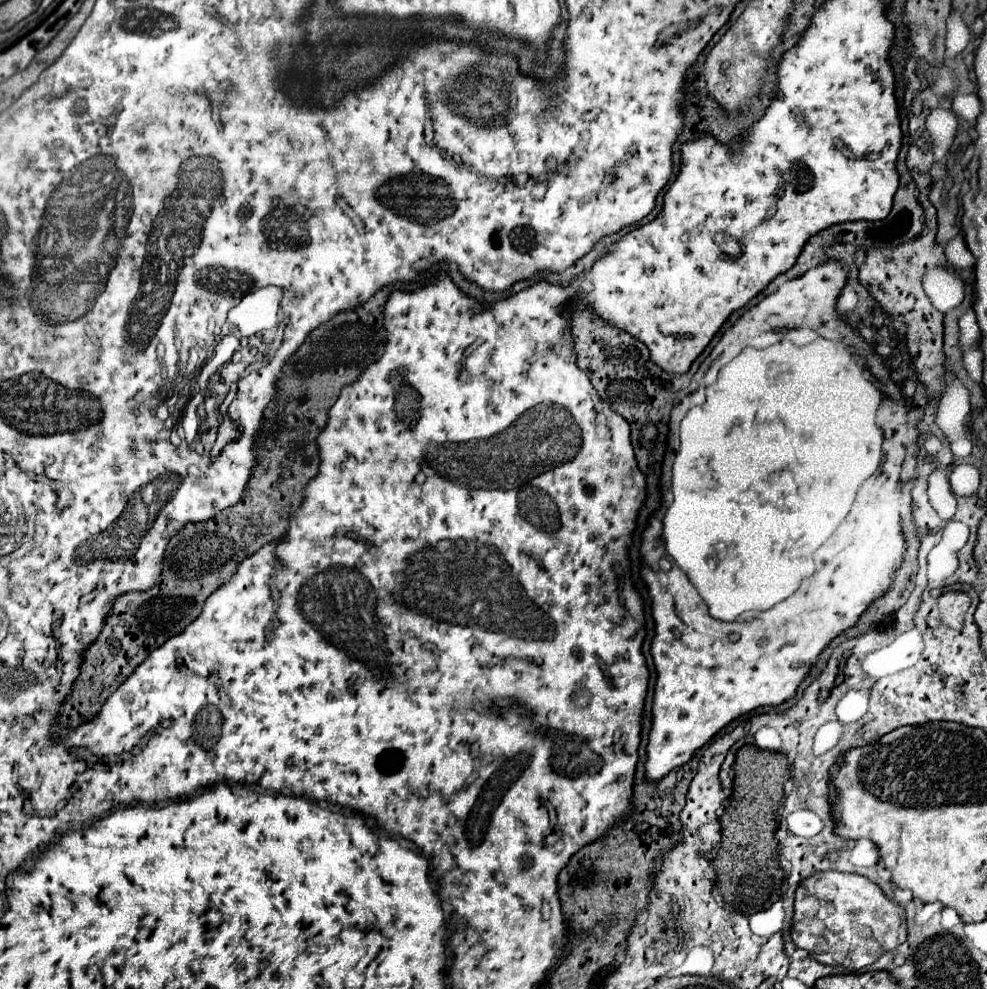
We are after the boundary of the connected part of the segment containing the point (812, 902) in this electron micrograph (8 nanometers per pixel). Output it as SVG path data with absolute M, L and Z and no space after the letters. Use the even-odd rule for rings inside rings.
M819 871L799 883L793 907L793 943L825 965L859 971L907 939L905 911L863 875Z

